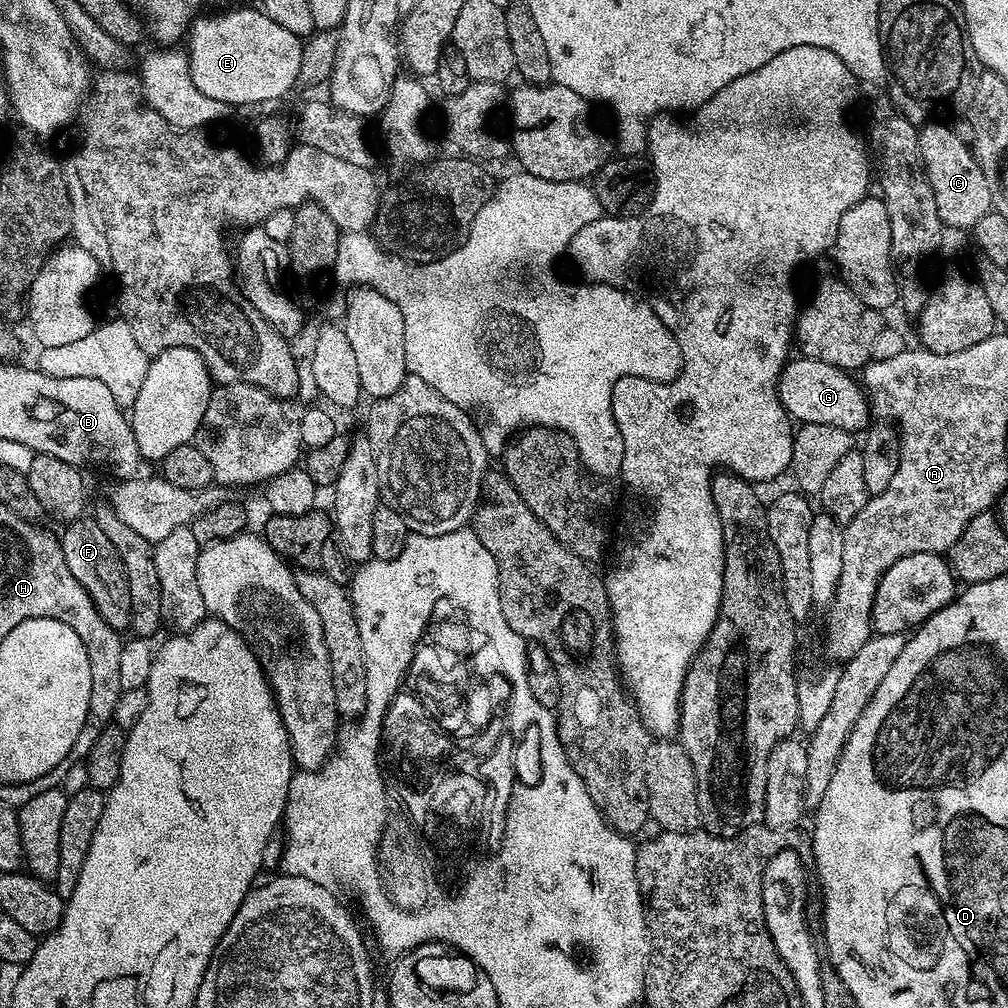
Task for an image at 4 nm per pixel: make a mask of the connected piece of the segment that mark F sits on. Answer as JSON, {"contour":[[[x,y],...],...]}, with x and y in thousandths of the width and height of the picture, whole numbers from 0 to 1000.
{"contour":[[[82,512],[68,517],[64,524],[63,530],[60,532],[60,537],[66,564],[89,589],[98,608],[101,609],[102,615],[107,620],[118,627],[128,624],[130,622],[131,594],[124,562],[122,562],[120,554],[115,551],[113,540],[101,528],[101,524],[91,512]]]}

